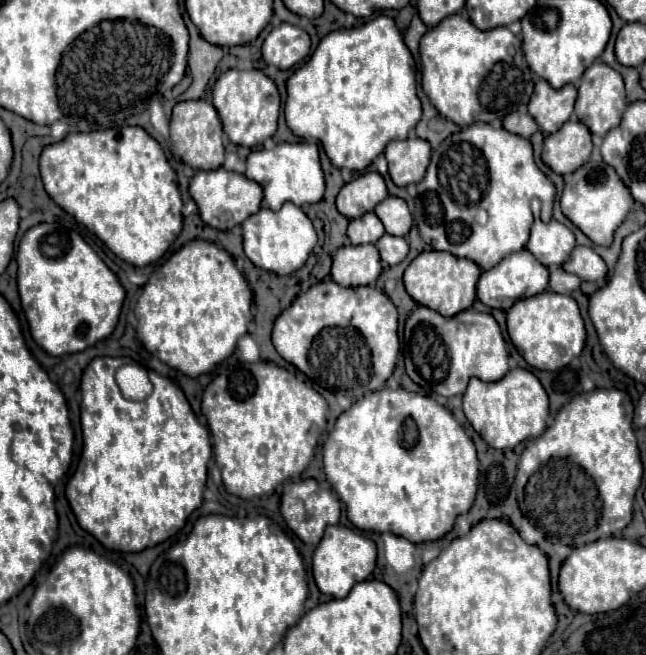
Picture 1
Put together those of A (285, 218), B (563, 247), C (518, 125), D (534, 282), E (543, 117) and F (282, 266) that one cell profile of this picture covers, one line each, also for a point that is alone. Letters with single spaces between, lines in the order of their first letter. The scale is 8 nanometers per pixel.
A F
B
C
D
E

